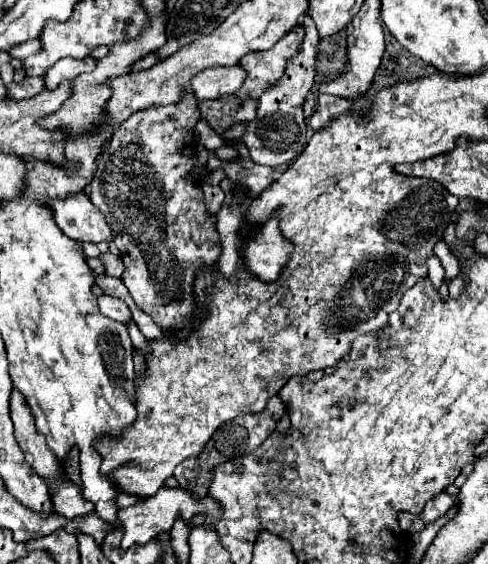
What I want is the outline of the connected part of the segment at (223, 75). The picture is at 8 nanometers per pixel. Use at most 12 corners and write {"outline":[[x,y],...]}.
{"outline":[[211,67],[193,77],[195,97],[217,99],[235,93],[245,69]]}

